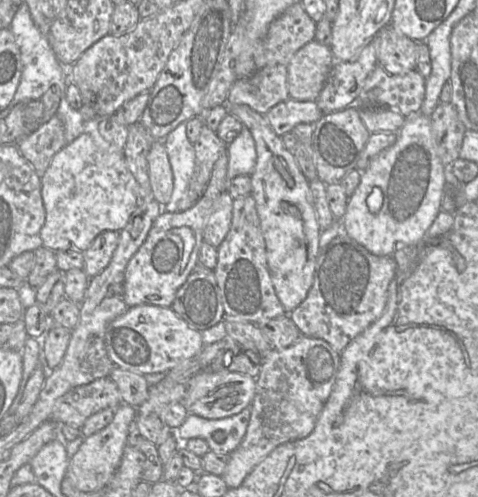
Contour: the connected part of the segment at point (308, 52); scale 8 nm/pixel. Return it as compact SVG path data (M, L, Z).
M316 40L299 49L287 66L290 99L316 101L334 62L330 47Z

